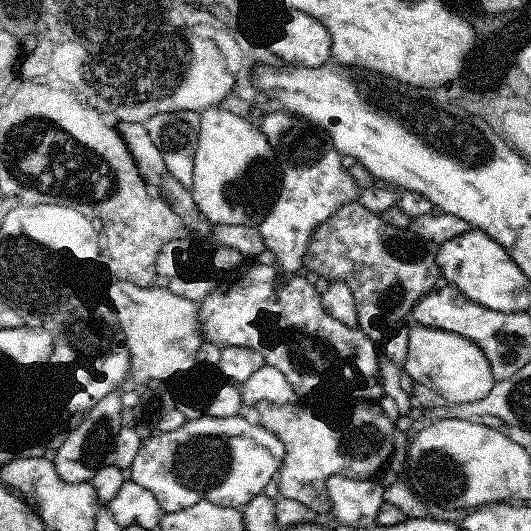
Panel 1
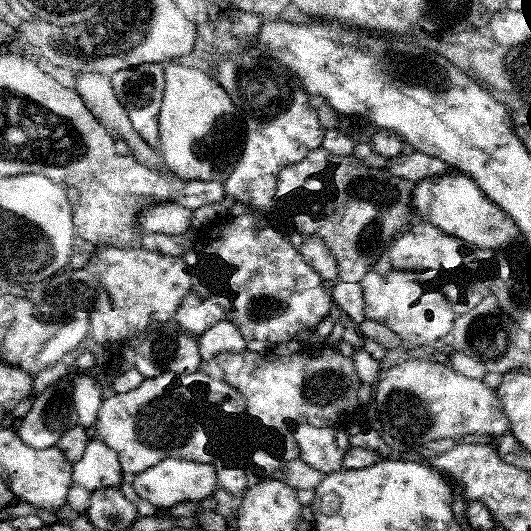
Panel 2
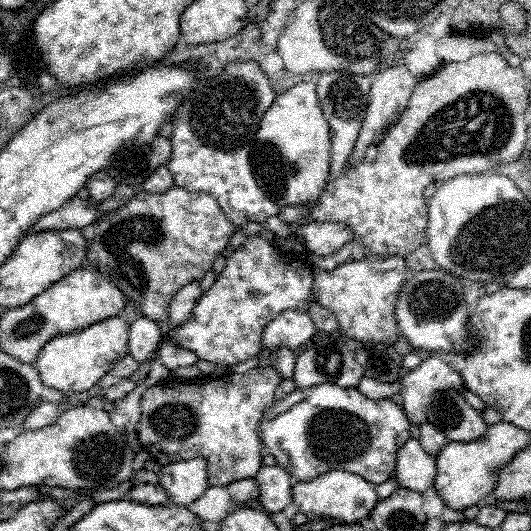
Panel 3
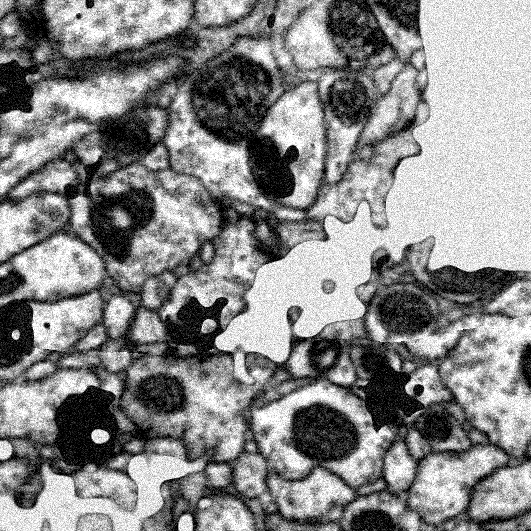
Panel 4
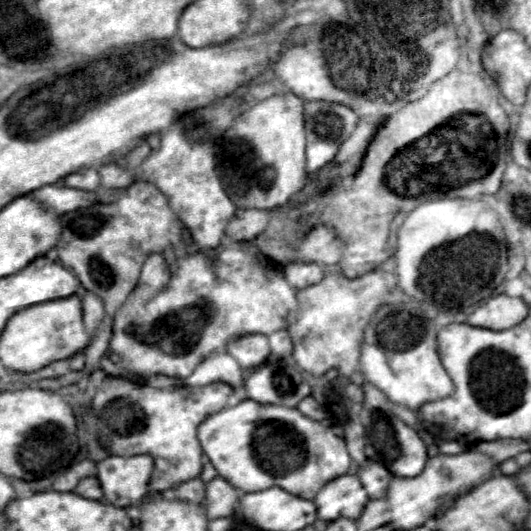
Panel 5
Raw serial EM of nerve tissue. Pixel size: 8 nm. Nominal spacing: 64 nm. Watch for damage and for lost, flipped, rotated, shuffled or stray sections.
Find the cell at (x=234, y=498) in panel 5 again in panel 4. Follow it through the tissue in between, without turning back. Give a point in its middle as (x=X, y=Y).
(x=251, y=472)

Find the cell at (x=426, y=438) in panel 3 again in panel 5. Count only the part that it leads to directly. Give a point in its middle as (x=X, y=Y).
(x=375, y=480)

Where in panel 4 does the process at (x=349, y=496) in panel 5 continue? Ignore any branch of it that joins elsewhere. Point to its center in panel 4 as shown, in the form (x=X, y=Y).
(x=399, y=470)

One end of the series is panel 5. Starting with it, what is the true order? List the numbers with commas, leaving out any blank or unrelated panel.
5, 1, 2, 3, 4

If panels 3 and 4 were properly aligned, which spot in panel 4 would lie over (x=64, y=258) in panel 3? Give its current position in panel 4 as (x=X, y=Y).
(x=49, y=220)

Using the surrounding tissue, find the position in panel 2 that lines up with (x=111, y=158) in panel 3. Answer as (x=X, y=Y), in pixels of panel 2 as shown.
(x=379, y=116)

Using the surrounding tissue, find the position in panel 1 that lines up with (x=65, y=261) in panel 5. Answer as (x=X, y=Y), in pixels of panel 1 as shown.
(x=428, y=288)

